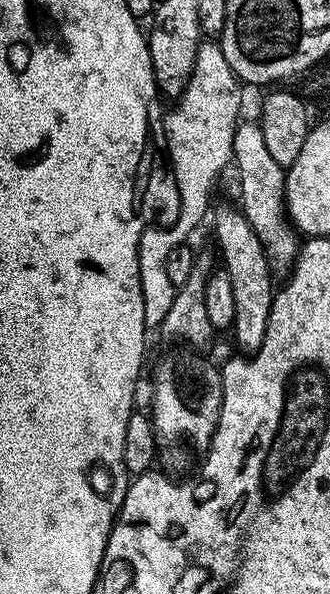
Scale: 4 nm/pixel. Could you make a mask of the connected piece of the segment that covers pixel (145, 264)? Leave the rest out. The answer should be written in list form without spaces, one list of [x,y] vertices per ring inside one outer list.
[[[205,41],[197,51],[195,69],[189,84],[185,86],[185,91],[181,98],[176,100],[173,112],[168,112],[163,123],[163,147],[167,152],[167,163],[171,168],[171,179],[176,185],[177,199],[181,202],[181,208],[177,211],[177,220],[170,227],[157,227],[150,225],[139,237],[139,281],[143,289],[143,313],[145,322],[150,328],[160,328],[163,317],[167,317],[167,309],[171,309],[175,289],[167,277],[167,256],[171,254],[171,249],[175,245],[186,242],[189,234],[200,225],[206,222],[210,214],[209,194],[213,191],[213,186],[217,183],[217,178],[221,175],[221,170],[225,166],[230,166],[233,157],[233,142],[235,141],[235,129],[241,115],[241,90],[242,84],[239,82],[237,74],[227,65],[227,57],[223,57],[223,49],[220,42]]]

